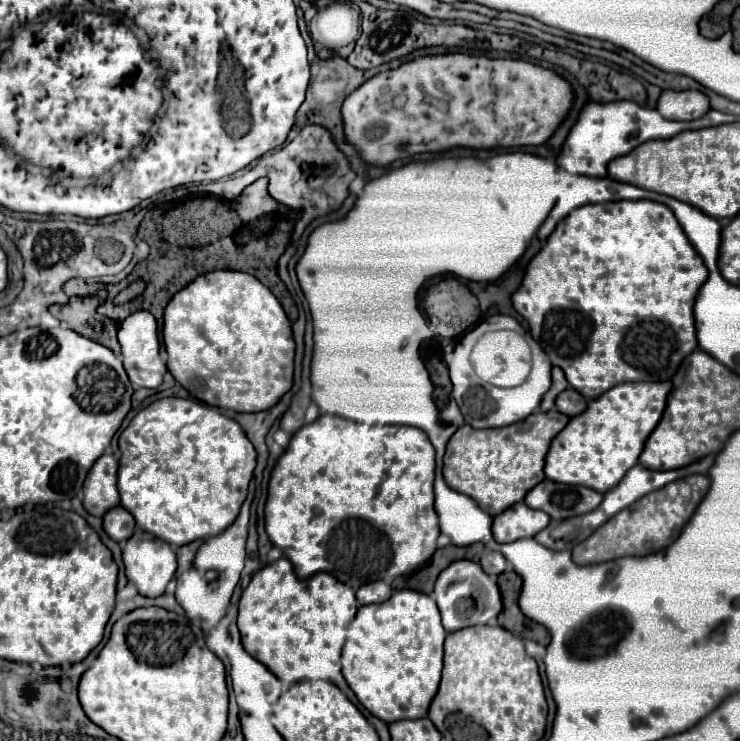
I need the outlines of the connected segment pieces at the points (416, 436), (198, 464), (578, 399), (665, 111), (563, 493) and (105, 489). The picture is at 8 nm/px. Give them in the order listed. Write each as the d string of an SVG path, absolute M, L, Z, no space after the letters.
M319 416L315 422L301 426L293 436L289 446L285 448L283 456L279 458L277 466L271 472L269 480L269 494L265 504L265 530L273 546L281 548L283 556L293 564L295 574L299 578L309 578L315 572L329 572L337 580L345 582L351 588L359 588L361 584L375 582L375 580L387 580L407 574L427 562L435 548L437 548L437 536L439 536L439 520L433 510L433 478L435 478L435 450L427 438L425 432L413 426L367 426L359 422L349 422L345 418L337 416Z
M161 398L145 406L121 434L119 492L121 506L128 510L143 531L173 544L183 546L197 538L225 530L239 514L253 476L257 452L241 426L219 409L193 398Z
M573 388L563 390L563 392L557 396L557 400L555 400L557 410L563 412L563 414L567 414L567 416L577 416L577 414L581 414L581 410L585 410L585 404L587 404L587 400L585 400L577 390L573 390Z
M663 90L657 112L667 120L695 120L709 110L709 98L697 90Z
M543 480L525 496L525 504L535 510L547 512L553 520L563 520L587 514L601 504L603 494L585 486L569 486L553 480Z
M105 452L91 466L83 484L83 506L89 514L103 516L107 510L119 504L117 492L117 460Z

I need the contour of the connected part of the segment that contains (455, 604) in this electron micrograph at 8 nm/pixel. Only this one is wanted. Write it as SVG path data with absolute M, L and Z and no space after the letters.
M457 560L449 564L437 576L433 596L439 606L443 626L447 632L455 632L467 626L487 624L491 618L495 618L501 612L501 594L499 594L497 582L489 578L477 562L469 562L469 560Z

